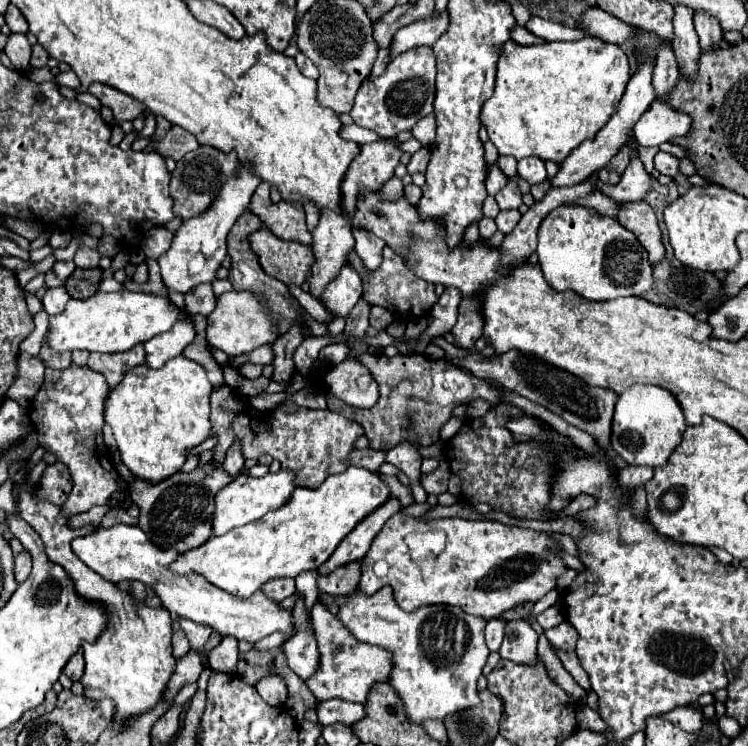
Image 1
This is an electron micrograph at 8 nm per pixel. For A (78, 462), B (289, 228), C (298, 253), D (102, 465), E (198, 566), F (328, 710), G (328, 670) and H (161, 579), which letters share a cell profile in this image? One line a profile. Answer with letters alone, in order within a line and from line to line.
A D
B
C
E
F
G
H

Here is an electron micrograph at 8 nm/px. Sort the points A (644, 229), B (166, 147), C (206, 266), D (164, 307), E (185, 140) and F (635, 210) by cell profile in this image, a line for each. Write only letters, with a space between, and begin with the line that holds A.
A F
B E
C
D

